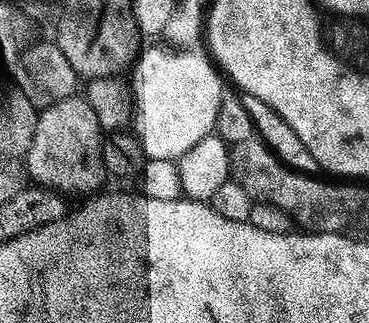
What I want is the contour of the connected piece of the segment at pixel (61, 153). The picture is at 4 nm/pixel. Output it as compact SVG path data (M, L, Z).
M84 97L64 99L44 108L37 116L29 152L23 157L28 178L36 186L46 187L62 197L89 197L100 192L104 188L101 186L107 182L101 160L102 138L103 132L95 117L95 109L91 109Z

